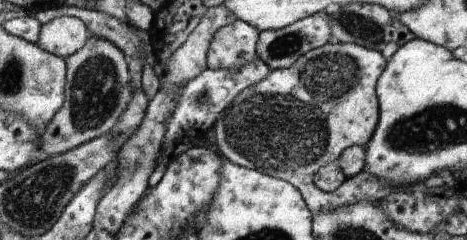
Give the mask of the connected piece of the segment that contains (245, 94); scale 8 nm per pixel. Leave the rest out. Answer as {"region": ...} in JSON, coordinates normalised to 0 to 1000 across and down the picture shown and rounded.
{"region":[[[709,171],[687,200],[677,200],[649,229],[625,279],[580,292],[557,346],[525,371],[469,488],[458,538],[458,617],[478,654],[497,667],[497,679],[630,767],[651,813],[672,896],[696,871],[713,879],[739,854],[760,854],[782,829],[820,829],[837,796],[717,796],[717,813],[700,813],[675,775],[670,738],[692,696],[724,679],[734,629],[747,613],[784,617],[786,596],[801,575],[816,483],[809,342],[831,267],[833,254],[820,221],[754,175]]]}

